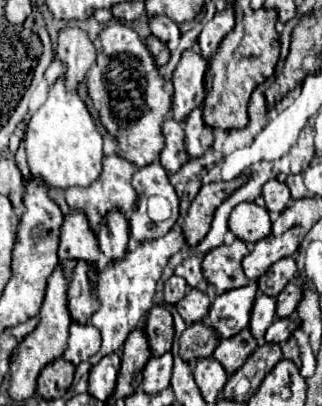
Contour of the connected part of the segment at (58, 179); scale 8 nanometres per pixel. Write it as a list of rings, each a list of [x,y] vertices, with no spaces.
[[[65,76],[49,88],[47,102],[31,116],[27,126],[27,160],[35,176],[43,176],[51,188],[87,186],[99,178],[103,160],[103,140],[95,128],[87,104],[79,98],[77,90],[67,90]]]

